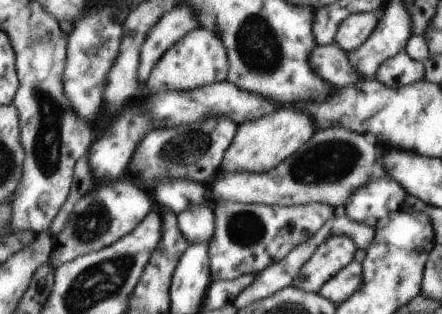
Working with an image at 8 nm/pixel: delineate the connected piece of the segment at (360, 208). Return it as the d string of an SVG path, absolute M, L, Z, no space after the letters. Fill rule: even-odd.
M372 180L349 196L349 201L344 206L345 212L350 220L357 223L363 223L368 218L380 220L401 210L400 204L405 201L406 194L394 180Z

